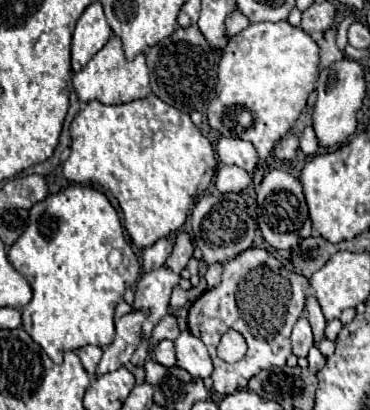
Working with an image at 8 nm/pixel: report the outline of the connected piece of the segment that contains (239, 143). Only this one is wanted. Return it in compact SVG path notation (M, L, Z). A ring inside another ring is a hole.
M221 137L217 141L215 153L217 153L219 161L225 165L237 165L237 167L245 169L247 173L253 173L257 169L257 151L249 141Z

